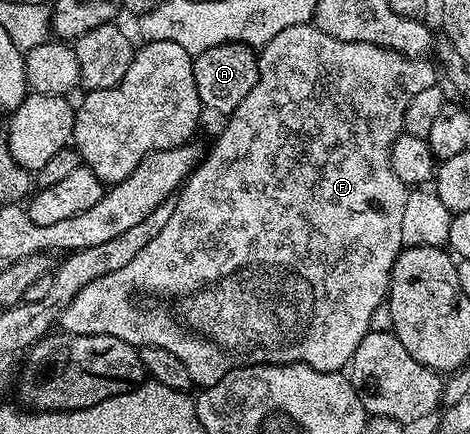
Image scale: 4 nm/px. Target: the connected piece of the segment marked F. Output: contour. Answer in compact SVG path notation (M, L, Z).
M312 23L286 27L286 31L278 31L278 35L274 35L274 39L270 39L270 43L266 43L259 50L258 60L260 63L258 83L254 83L250 95L246 95L246 99L242 99L242 103L238 103L236 110L227 118L228 126L217 135L212 149L210 145L200 164L196 166L195 171L184 182L172 205L172 214L170 220L166 223L166 227L162 227L162 231L158 231L158 235L154 235L154 239L150 239L150 243L146 243L146 247L142 247L142 251L138 251L138 255L134 255L134 259L130 259L130 263L126 263L126 267L118 267L118 271L110 271L98 279L94 279L92 283L86 283L86 287L82 287L78 291L76 298L65 307L60 315L58 325L63 332L73 333L74 335L90 335L91 333L94 335L114 335L118 339L126 339L126 343L137 347L145 345L166 347L166 351L178 355L178 359L182 359L182 363L186 363L186 371L190 371L190 379L193 386L196 387L207 387L218 383L218 379L222 379L222 375L226 375L231 369L237 369L243 365L305 365L306 367L314 367L314 371L338 373L351 362L358 343L362 343L362 339L372 329L372 316L385 304L388 288L392 282L392 268L404 245L402 215L406 215L406 203L408 202L410 189L409 186L402 183L402 179L398 179L398 175L394 175L394 167L390 165L390 151L393 143L404 132L404 116L406 115L406 107L410 107L410 99L414 99L414 95L419 95L421 91L426 91L426 87L437 84L438 69L433 62L432 66L428 59L407 57L394 52L392 49L378 47L374 43L334 39L323 33L322 30L317 29L315 24Z

